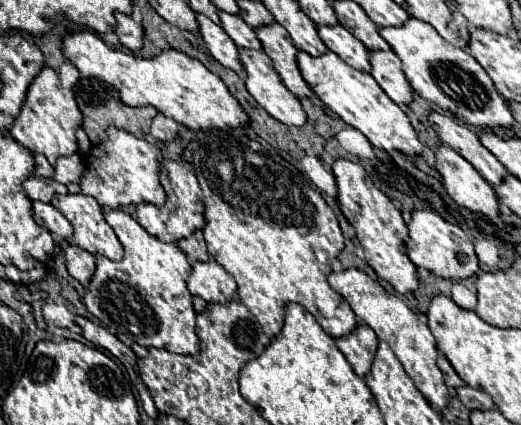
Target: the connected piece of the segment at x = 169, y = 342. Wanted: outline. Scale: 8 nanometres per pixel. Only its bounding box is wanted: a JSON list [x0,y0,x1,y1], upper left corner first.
[85,210,199,356]

